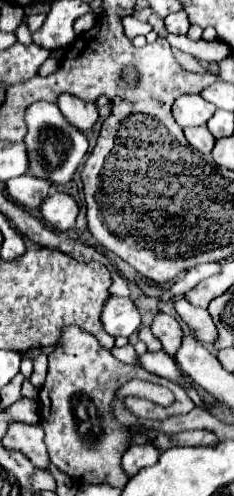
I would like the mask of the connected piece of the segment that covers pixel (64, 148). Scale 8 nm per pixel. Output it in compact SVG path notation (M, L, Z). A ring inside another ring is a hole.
M35 102L33 106L27 108L25 114L25 122L27 122L27 136L25 136L25 144L27 144L27 152L29 152L29 170L33 176L45 178L51 184L67 184L77 166L81 164L85 152L87 152L87 138L77 132L77 128L69 128L69 124L65 124L65 116L61 116L61 110L57 108L57 104L49 104L49 102Z

